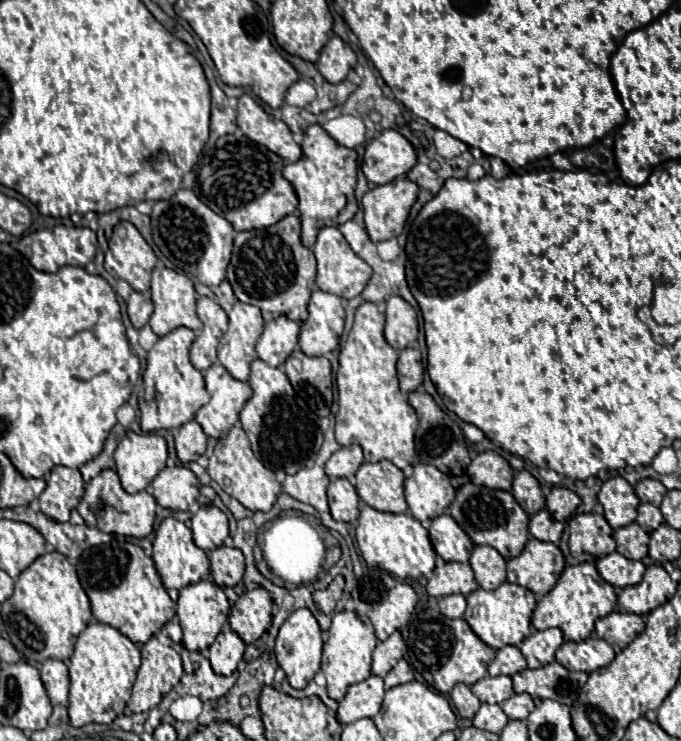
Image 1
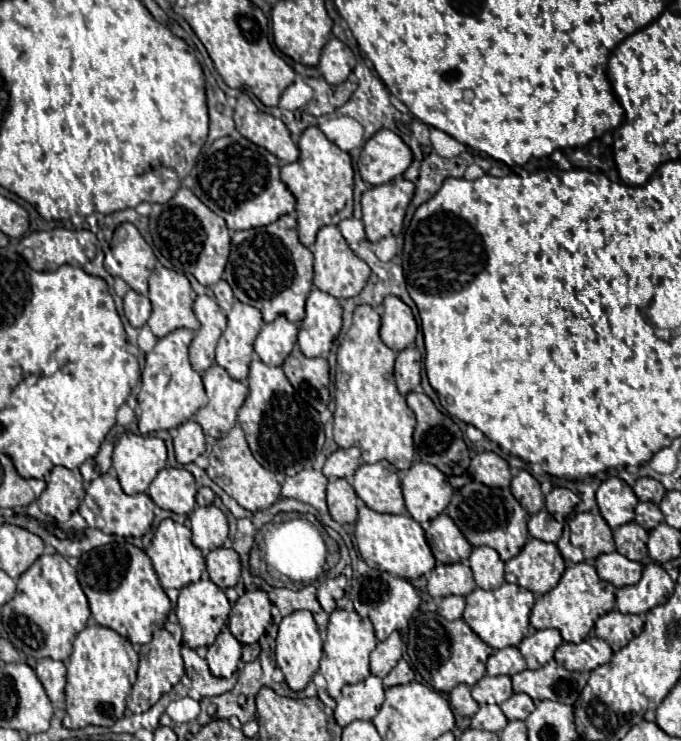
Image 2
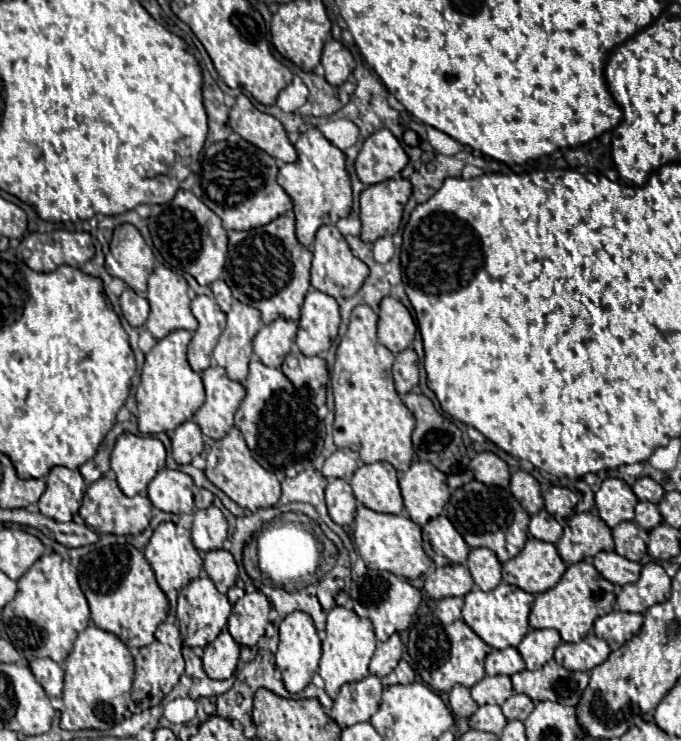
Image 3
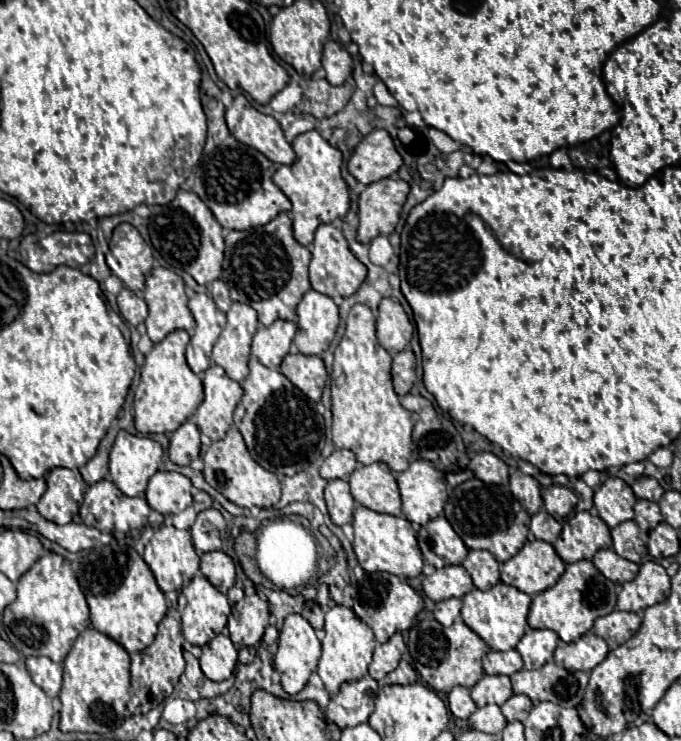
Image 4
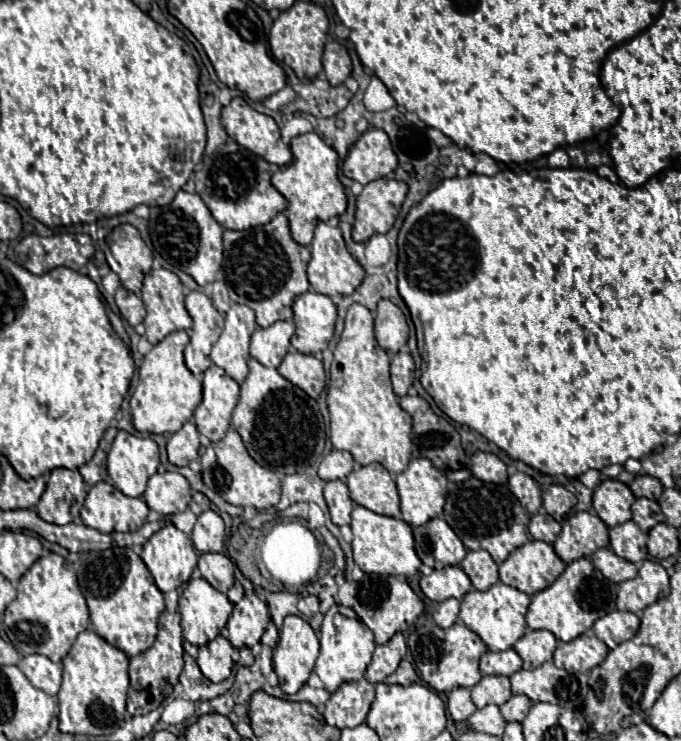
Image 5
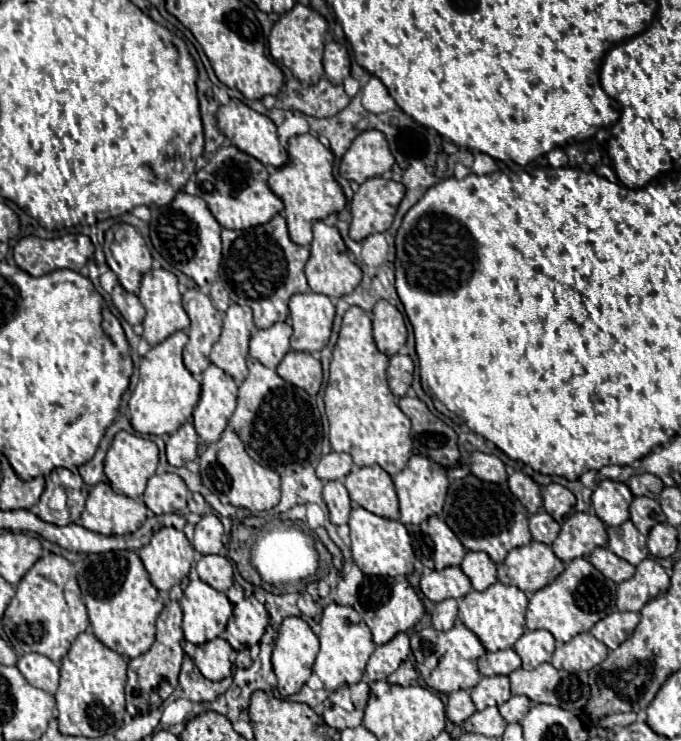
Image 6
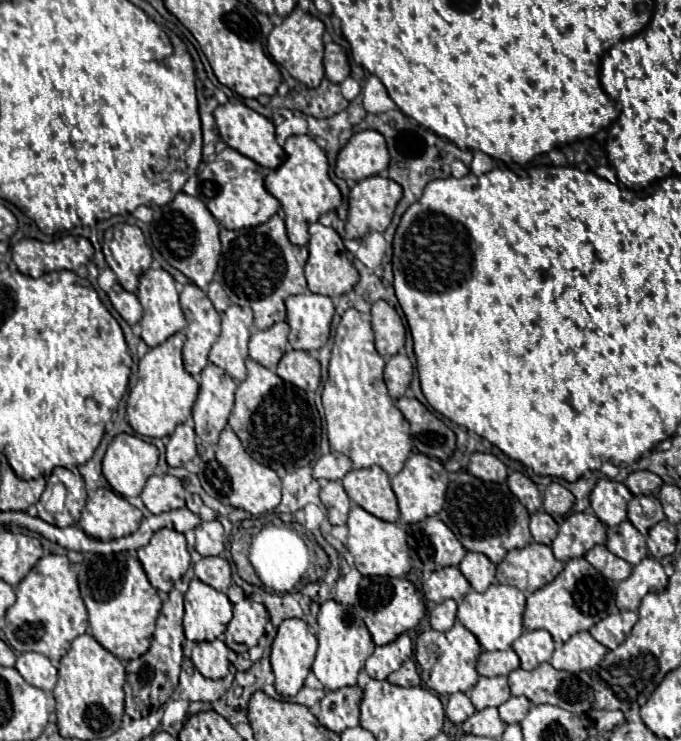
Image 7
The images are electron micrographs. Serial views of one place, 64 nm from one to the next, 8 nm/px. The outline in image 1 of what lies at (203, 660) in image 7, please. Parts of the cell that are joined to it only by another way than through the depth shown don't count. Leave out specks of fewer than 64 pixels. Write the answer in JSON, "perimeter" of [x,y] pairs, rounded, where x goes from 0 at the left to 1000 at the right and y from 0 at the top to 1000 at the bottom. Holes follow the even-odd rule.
{"perimeter":[[[329,848],[314,864],[314,869],[308,872],[305,891],[311,896],[311,904],[326,912],[344,910],[349,893],[355,891],[358,874],[361,869],[347,858],[347,853],[341,853],[338,848]]]}

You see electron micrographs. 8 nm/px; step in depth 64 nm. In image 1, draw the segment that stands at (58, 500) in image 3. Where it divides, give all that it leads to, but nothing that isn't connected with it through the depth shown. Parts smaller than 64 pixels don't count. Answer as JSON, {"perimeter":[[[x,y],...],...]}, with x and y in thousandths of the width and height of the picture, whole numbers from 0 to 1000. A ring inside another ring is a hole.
{"perimeter":[[[82,629],[76,632],[68,661],[56,672],[59,688],[82,704],[100,704],[106,686],[115,683],[122,667],[123,648],[117,637],[109,632]]]}

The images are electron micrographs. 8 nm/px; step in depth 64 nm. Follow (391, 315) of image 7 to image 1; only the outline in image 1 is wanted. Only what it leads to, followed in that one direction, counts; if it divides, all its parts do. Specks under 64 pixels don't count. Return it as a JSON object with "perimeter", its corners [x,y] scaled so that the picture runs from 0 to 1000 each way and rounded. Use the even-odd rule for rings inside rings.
{"perimeter":[[[573,399],[567,405],[567,440],[564,456],[579,472],[590,472],[611,462],[614,432],[608,416],[587,399]]]}

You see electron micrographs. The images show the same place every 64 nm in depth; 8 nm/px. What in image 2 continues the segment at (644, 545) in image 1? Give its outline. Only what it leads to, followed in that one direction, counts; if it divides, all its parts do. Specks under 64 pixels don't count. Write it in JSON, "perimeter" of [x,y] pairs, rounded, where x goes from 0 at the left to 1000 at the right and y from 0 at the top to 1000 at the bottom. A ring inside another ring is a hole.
{"perimeter":[[[922,704],[922,707],[913,707],[910,713],[905,713],[902,715],[905,745],[910,745],[913,750],[919,750],[925,756],[943,756],[949,750],[949,742],[934,740],[937,731],[946,731],[943,721],[946,721],[946,715],[934,704]]]}

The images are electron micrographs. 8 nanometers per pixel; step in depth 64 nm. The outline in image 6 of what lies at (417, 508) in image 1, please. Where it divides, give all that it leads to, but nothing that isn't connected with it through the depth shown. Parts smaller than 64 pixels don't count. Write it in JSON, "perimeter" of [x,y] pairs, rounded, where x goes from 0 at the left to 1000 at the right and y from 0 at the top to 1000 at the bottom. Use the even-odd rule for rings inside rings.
{"perimeter":[[[605,615],[599,629],[581,640],[579,645],[579,656],[581,656],[581,667],[587,675],[587,704],[590,707],[617,707],[631,696],[640,696],[649,691],[652,675],[655,675],[655,664],[658,664],[658,642],[655,642],[655,632],[649,632],[646,626],[640,626],[637,621],[628,621],[626,615]]]}

